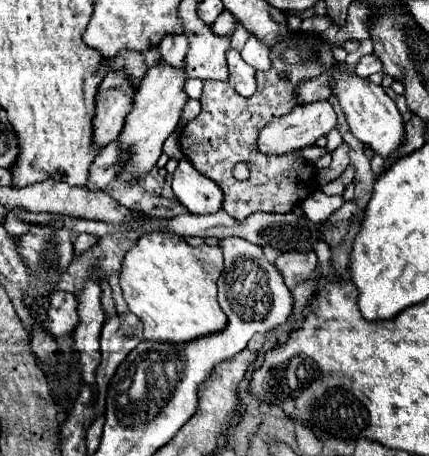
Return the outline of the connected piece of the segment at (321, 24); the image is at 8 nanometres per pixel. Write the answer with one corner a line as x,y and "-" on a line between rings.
314,15
310,19
304,19
300,29
306,33
324,33
328,27
332,27
332,19
328,19
328,15
324,15
324,17

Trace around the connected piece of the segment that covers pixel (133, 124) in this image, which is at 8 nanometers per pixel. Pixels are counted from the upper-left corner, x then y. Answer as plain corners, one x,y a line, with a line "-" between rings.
160,59
156,63
156,67
150,67
148,73
144,75
144,79
140,81
138,93
134,97
134,109
126,117
126,125
120,133
122,147
132,149
132,157
122,169
122,177
126,181
130,181
134,177
140,177
148,169
152,169
156,165
158,157
162,155
162,145
172,135
172,131
178,127
182,109
188,101
188,95
184,91
186,79
188,79
188,75
186,75
184,65
174,67
174,65

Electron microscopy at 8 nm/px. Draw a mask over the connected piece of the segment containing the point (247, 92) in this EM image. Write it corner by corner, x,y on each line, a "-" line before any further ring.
228,49
228,71
230,71
230,77
228,77
228,83
236,89
236,93
240,93
242,97
252,97
254,91
256,91
256,79
254,79
254,73
256,69
250,67
238,51
234,49

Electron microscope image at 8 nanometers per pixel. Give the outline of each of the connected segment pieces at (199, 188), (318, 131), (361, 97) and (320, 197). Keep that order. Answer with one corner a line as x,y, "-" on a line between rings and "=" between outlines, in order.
188,159
180,161
172,177
172,189
176,199
194,215
222,211
224,193
216,187
216,183
212,183
212,179
200,175
=
316,101
316,103
306,103
306,105
296,105
292,113
286,117
278,117
270,121
260,137
258,137
258,149
268,155
282,155
306,145
314,145
318,137
328,135
336,127
336,113
328,101
=
348,71
344,75
334,73
332,93
340,97
342,111
348,119
348,125
354,137
358,137
382,159
390,159
400,149
400,145
404,143
404,121
402,121
402,115
398,113
396,103
386,95
386,91
380,85
374,85
368,79
358,77
354,71
=
316,189
300,207
304,209
304,215
306,215
312,223
316,223
316,221
328,219
336,209
340,209
342,203
344,203
344,197
340,197
340,195
328,197
328,195
324,195
320,189

